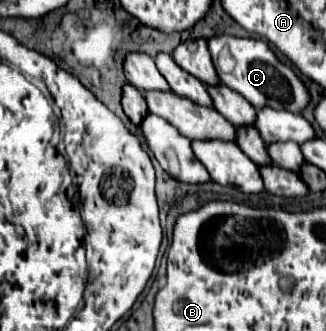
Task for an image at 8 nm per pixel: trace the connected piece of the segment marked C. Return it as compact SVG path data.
M212 36L208 40L208 50L212 56L212 62L216 62L222 48L228 48L230 54L236 60L236 66L232 72L218 72L220 82L228 88L240 92L254 108L272 106L272 108L284 108L290 112L300 112L308 104L308 92L300 78L292 72L292 68L278 62L274 52L268 48L266 42L254 40L254 38L238 38L238 36Z

